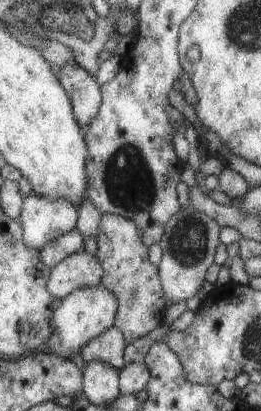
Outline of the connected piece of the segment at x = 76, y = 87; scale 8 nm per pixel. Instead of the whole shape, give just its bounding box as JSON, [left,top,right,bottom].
[59,63,102,129]

